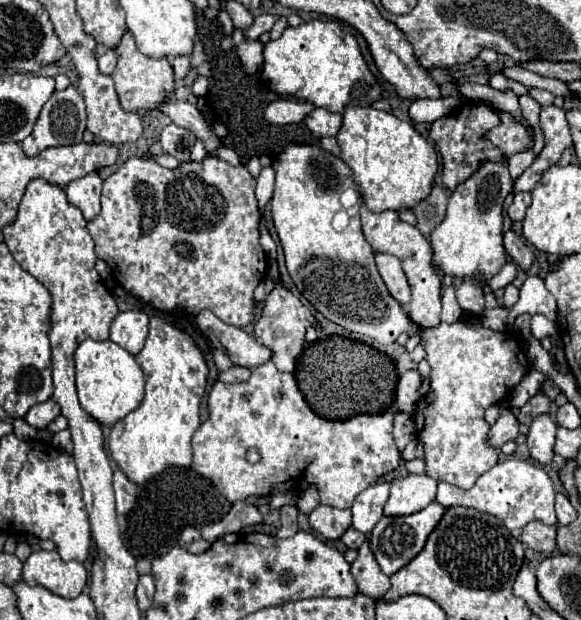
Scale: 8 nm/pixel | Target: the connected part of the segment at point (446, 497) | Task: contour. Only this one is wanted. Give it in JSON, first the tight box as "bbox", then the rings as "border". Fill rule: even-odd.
{"bbox":[436,458,556,538],"border":[[[508,458],[492,466],[486,474],[482,474],[476,484],[470,490],[462,490],[458,486],[452,486],[448,482],[438,482],[436,502],[442,506],[472,506],[480,512],[488,512],[500,520],[506,522],[506,528],[518,538],[520,530],[532,522],[538,520],[542,524],[556,524],[556,512],[554,512],[554,486],[548,474],[530,460],[520,458]]]}

